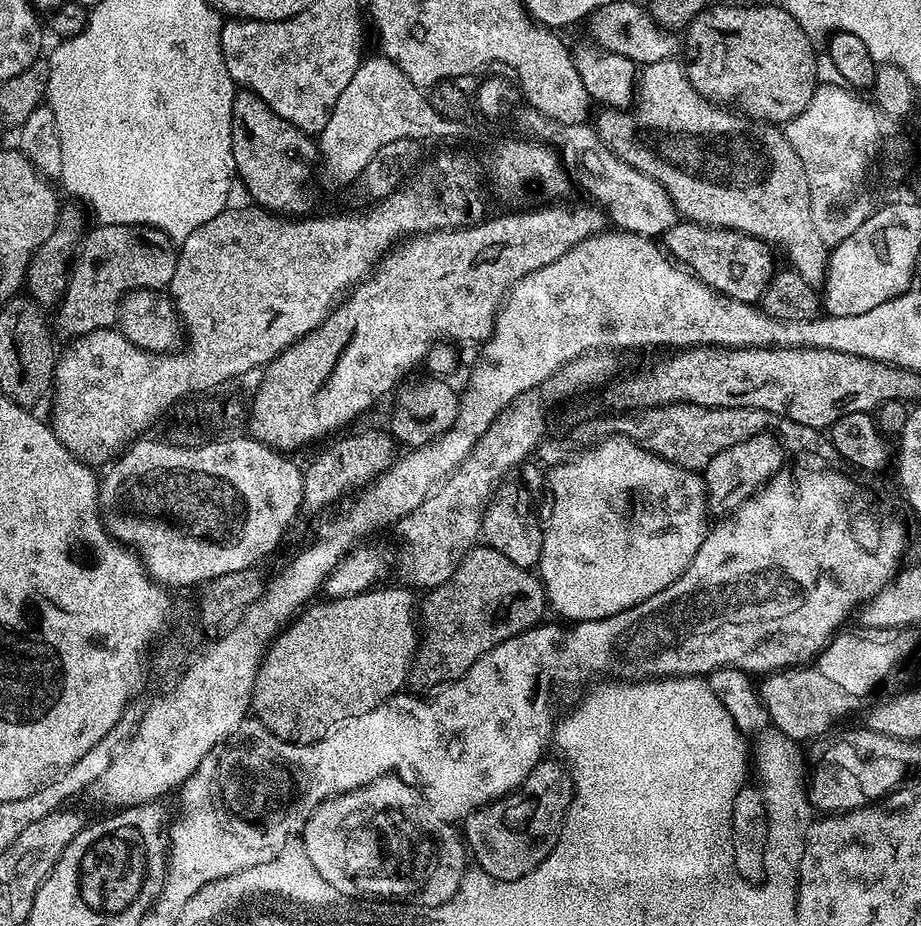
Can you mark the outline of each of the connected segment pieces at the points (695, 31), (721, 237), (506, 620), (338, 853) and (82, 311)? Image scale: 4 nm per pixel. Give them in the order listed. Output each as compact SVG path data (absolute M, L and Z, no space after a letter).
M738 2L732 4L716 4L705 7L704 11L699 12L691 22L689 22L686 35L686 52L688 48L689 60L686 60L686 71L690 82L694 86L694 90L698 90L698 94L702 94L707 100L713 102L732 102L728 100L737 100L739 107L743 109L747 115L753 120L762 120L777 126L783 126L792 120L798 114L802 114L802 110L806 108L810 102L810 98L814 94L814 90L818 86L816 80L816 52L812 49L813 41L802 30L802 26L798 26L798 22L786 9L782 6L776 8L772 2L766 2L762 6L742 6Z
M678 222L664 233L662 244L673 261L683 265L706 287L743 304L756 304L774 275L773 249L763 240L755 240L741 232L731 232L728 228L706 228L703 224Z
M487 546L469 548L450 578L442 582L442 586L431 589L427 596L428 601L422 604L422 635L407 678L407 683L413 684L416 690L436 690L466 675L486 650L498 646L501 639L535 627L544 618L544 608L546 612L544 586L539 575L522 566L514 566L506 554L498 554L498 550Z
M380 776L364 788L344 792L323 800L306 822L302 833L303 854L311 854L308 862L318 874L327 877L337 888L373 898L391 898L396 902L412 902L433 908L454 898L466 871L466 845L451 823L440 819L428 805L424 795L398 777Z
M96 224L89 227L78 245L78 251L70 265L68 283L64 286L64 295L55 309L55 335L60 335L64 342L71 342L94 330L112 328L120 319L120 301L129 292L135 288L164 290L171 285L176 273L177 255L173 241L169 240L166 233L157 228L147 228L145 224Z

